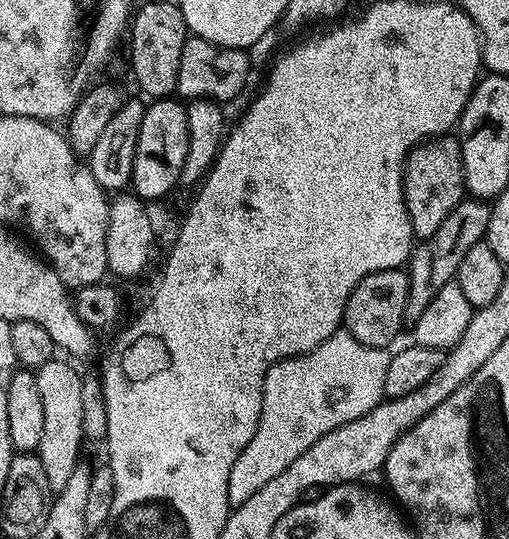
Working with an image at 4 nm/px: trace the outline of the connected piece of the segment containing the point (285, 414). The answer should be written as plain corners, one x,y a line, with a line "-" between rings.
335,331
322,345
305,351
303,355
292,355
288,359
279,359
266,373
262,389
262,413
258,421
258,429
254,429
254,437
250,437
250,445
242,449
238,461
234,461
234,469
230,469
228,482
228,502
238,508
266,481
274,481
294,457
306,453
318,437
330,433
330,429
338,429
374,409
385,398
386,369
388,368
389,352
382,347
362,345
349,331

